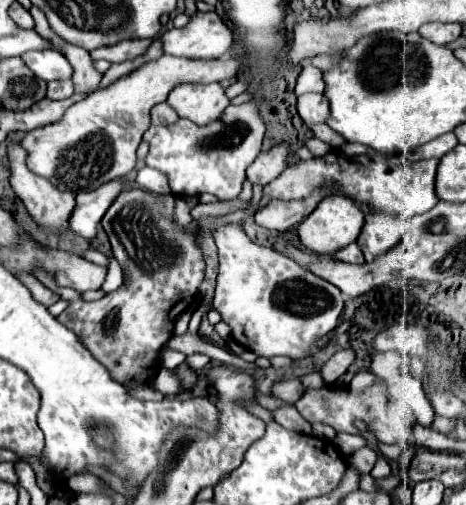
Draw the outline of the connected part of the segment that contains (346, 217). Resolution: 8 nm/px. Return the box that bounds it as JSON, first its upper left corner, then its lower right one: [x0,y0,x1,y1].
[298,196,364,254]

